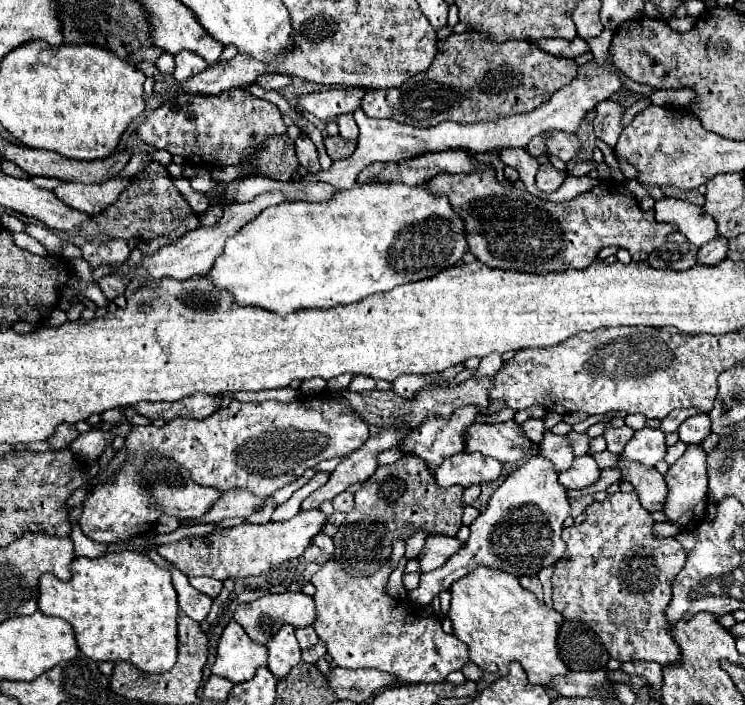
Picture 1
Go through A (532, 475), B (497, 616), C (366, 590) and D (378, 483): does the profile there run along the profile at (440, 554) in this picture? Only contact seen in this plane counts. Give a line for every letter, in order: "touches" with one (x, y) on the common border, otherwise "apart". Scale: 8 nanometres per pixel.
A: touches (445, 561)
B: apart
C: apart
D: touches (442, 535)

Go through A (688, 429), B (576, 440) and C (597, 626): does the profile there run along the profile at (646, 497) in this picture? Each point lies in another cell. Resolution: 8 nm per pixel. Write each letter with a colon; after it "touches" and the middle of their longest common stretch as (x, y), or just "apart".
A: apart
B: apart
C: touches (640, 502)

